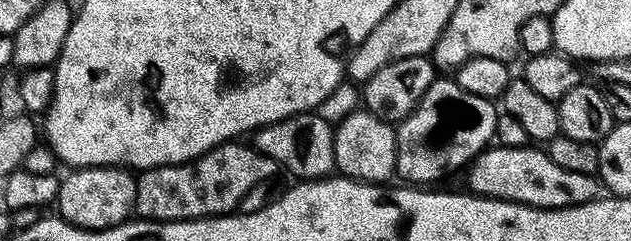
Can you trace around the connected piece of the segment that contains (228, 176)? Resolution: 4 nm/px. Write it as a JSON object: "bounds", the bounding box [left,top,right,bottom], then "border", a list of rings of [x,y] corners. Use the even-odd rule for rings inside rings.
{"bounds":[134,141,277,223],"border":[[[228,141],[212,151],[190,159],[188,163],[174,163],[168,167],[148,167],[136,178],[137,201],[134,214],[140,220],[152,223],[181,223],[184,219],[209,219],[221,215],[232,214],[239,203],[257,185],[257,181],[265,181],[265,177],[277,174],[274,161],[255,150],[254,146],[243,144],[243,141]]]}

